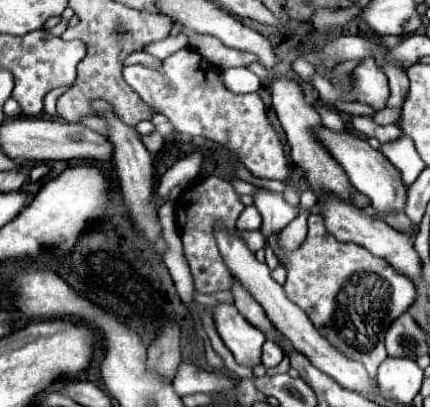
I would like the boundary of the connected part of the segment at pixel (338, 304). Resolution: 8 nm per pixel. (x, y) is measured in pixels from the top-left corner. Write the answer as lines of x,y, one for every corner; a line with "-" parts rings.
320,214
308,216
308,236
300,248
292,252
280,248
276,234
268,238
268,244
288,270
286,296
308,314
314,328
344,356
360,360
364,366
378,366
388,356
382,336
390,322
414,302
414,284
366,248
354,242
338,242
326,232

